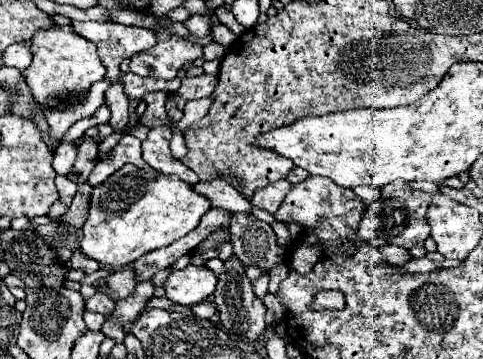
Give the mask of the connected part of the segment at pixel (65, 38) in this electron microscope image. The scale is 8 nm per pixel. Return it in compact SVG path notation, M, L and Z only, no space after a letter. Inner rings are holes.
M54 26L52 30L38 30L32 38L32 64L22 72L34 100L44 110L64 110L64 102L68 98L78 98L86 94L86 90L104 78L106 70L96 54L96 46L86 38L72 32L70 26Z

